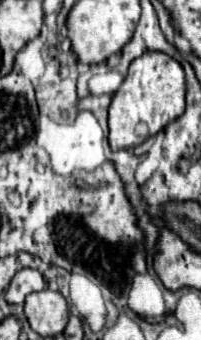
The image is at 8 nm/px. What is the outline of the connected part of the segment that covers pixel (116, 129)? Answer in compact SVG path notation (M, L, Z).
M145 52L133 60L121 88L109 106L109 146L111 150L131 150L149 136L161 132L185 110L185 72L179 62L163 52Z

